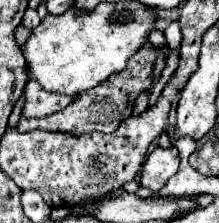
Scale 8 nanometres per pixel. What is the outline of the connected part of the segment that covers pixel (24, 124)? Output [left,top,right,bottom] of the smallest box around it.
[18,43,158,135]

